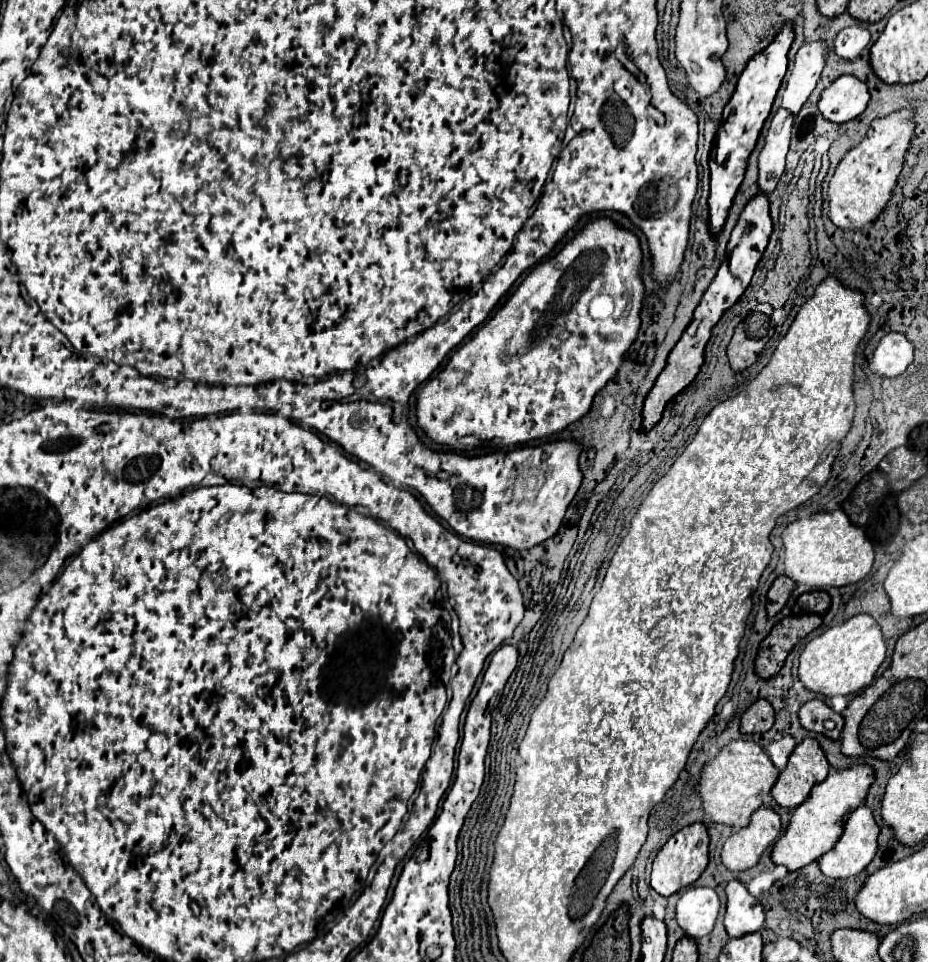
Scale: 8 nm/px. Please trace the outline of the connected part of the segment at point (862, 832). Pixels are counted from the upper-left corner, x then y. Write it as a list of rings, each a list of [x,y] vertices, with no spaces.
[[[860,805],[858,809],[854,809],[850,813],[848,821],[844,823],[844,833],[838,839],[838,843],[834,845],[834,849],[830,849],[828,853],[824,853],[818,859],[820,871],[826,873],[826,877],[832,877],[832,879],[846,879],[846,877],[858,875],[872,861],[872,857],[876,855],[878,833],[880,833],[880,827],[876,825],[872,811],[866,805]]]

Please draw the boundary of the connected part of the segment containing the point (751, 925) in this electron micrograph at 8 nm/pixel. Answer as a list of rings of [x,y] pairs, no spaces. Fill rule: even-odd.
[[[740,881],[726,885],[726,915],[724,927],[730,937],[742,937],[764,927],[764,909]]]

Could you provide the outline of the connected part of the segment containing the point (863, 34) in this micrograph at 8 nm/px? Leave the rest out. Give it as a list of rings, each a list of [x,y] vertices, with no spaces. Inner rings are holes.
[[[854,25],[854,27],[846,27],[842,29],[836,39],[834,39],[834,51],[838,57],[846,59],[846,61],[852,61],[856,59],[864,47],[870,43],[870,33],[860,27],[860,25]]]

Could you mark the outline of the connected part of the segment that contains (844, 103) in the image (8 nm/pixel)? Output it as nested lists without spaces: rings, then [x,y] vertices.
[[[854,75],[838,77],[826,87],[818,99],[820,113],[832,123],[846,123],[856,119],[868,105],[868,87]]]

